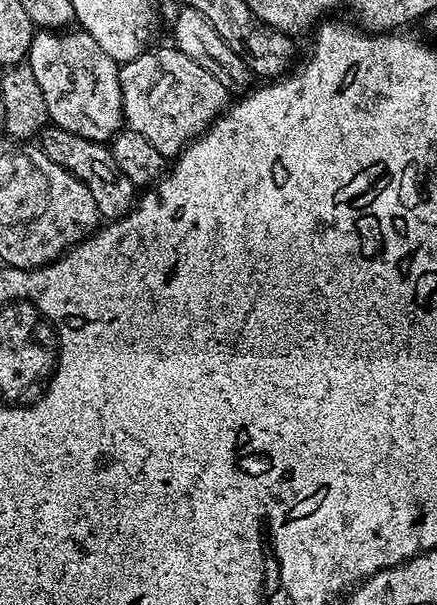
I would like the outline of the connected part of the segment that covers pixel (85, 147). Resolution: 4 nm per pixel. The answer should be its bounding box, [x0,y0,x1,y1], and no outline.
[39,123,135,219]

